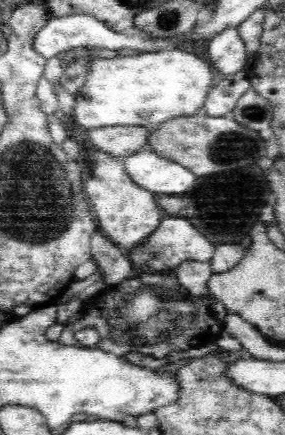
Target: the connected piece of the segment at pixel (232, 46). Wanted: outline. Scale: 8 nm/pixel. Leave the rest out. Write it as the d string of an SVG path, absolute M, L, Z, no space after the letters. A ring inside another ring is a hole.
M229 27L209 39L208 55L212 67L226 75L245 69L248 63L246 45L236 27Z

